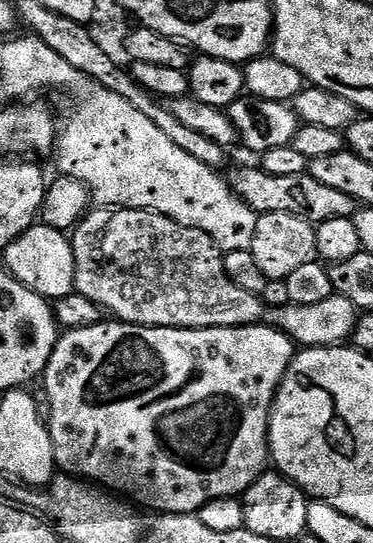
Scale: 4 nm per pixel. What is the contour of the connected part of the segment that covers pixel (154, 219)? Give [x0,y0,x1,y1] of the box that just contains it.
[70,206,265,328]

